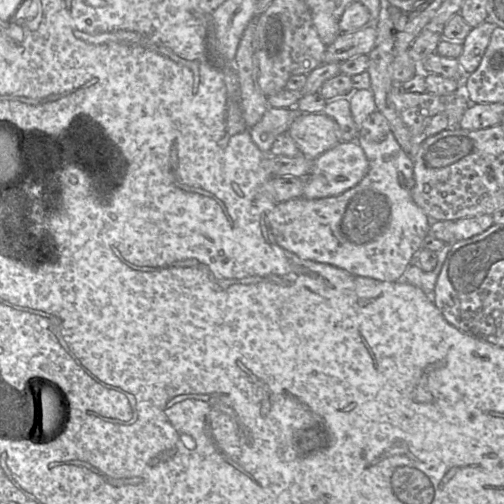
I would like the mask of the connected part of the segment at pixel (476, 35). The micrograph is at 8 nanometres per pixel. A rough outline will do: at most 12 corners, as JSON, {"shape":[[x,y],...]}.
{"shape":[[485,21],[463,41],[465,75],[479,67],[496,27]]}

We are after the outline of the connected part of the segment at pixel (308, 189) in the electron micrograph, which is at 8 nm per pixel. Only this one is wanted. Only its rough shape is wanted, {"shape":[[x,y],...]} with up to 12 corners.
{"shape":[[339,141],[312,162],[302,197],[339,195],[369,168],[356,141]]}

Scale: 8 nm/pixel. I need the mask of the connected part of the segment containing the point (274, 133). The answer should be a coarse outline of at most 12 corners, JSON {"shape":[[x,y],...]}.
{"shape":[[268,108],[250,128],[252,141],[269,153],[300,112]]}

